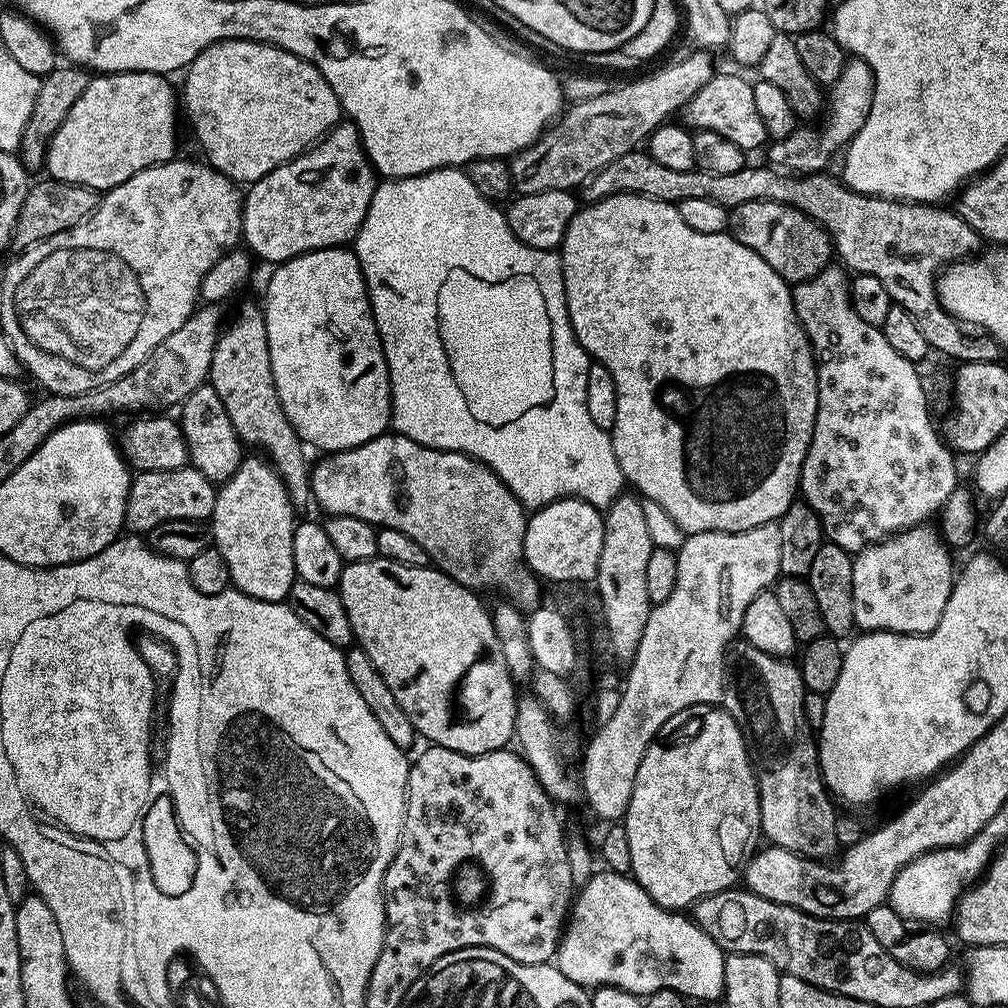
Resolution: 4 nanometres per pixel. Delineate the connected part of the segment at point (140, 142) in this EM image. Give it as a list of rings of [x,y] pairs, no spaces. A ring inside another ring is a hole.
[[[114,72],[111,74],[100,74],[95,78],[89,79],[82,98],[78,98],[78,102],[74,102],[70,114],[66,114],[66,122],[62,122],[62,126],[58,126],[54,138],[48,141],[47,175],[53,180],[61,180],[67,184],[81,184],[87,188],[107,190],[118,186],[122,182],[126,182],[126,178],[130,178],[135,172],[141,172],[150,166],[158,166],[159,164],[164,164],[167,160],[173,159],[177,155],[176,108],[178,112],[178,92],[177,89],[176,92],[172,89],[172,84],[168,80],[171,79],[167,75],[158,72]]]

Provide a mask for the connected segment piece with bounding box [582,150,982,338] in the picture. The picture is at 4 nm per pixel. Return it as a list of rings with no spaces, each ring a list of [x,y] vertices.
[[[637,150],[622,154],[622,158],[614,158],[610,166],[589,176],[582,193],[588,202],[605,200],[623,192],[669,202],[710,198],[710,202],[718,202],[729,210],[751,200],[789,204],[811,216],[830,234],[835,255],[844,259],[842,264],[845,269],[881,280],[888,293],[893,298],[899,298],[899,304],[914,314],[918,326],[929,338],[954,324],[953,317],[942,307],[939,296],[934,294],[938,279],[936,260],[956,262],[979,253],[982,245],[980,235],[972,229],[970,222],[960,217],[959,212],[932,202],[905,202],[887,200],[885,196],[867,196],[846,187],[843,179],[836,177],[835,180],[829,174],[785,174],[771,166],[763,167],[745,166],[738,170],[738,174],[710,174],[701,172],[697,167],[670,170],[648,155],[647,151]]]

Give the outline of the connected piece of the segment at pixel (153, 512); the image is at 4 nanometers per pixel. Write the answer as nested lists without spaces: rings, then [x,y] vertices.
[[[191,466],[161,472],[136,472],[128,491],[125,525],[133,533],[147,534],[154,530],[154,526],[171,520],[207,521],[216,505],[217,491],[213,481],[206,479],[197,468]]]

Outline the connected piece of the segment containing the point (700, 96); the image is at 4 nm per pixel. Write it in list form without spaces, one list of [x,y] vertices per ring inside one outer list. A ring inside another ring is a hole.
[[[724,72],[721,76],[720,73],[713,74],[710,82],[706,82],[706,86],[694,94],[692,101],[683,109],[682,116],[689,120],[687,123],[693,129],[702,132],[714,130],[722,134],[722,138],[730,138],[730,142],[738,145],[745,154],[752,154],[755,148],[763,149],[770,140],[766,126],[762,126],[758,109],[754,107],[752,84],[732,72]]]

